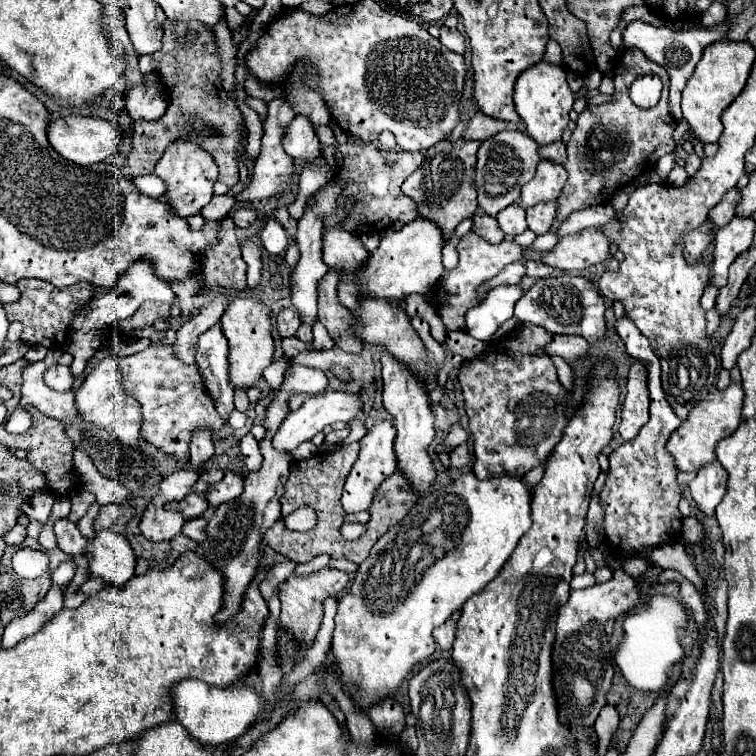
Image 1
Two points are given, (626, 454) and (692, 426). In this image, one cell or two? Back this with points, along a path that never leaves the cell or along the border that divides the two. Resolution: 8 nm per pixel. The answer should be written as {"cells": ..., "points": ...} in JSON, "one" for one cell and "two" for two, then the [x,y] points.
{"cells":"two","points":[[679,471],[675,467],[674,457],[667,451],[666,444],[674,430],[680,427],[682,421]]}

